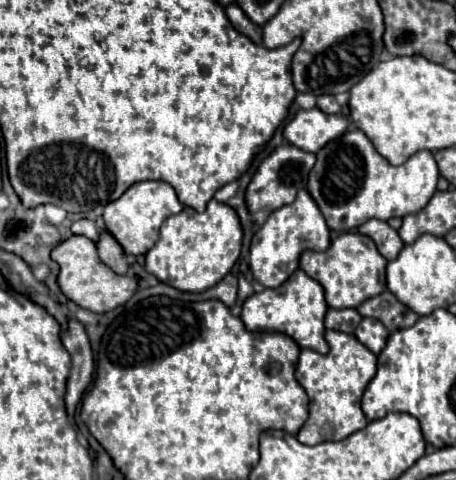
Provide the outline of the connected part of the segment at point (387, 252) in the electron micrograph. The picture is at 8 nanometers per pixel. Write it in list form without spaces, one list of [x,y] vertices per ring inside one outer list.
[[[371,218],[371,220],[363,222],[357,230],[359,230],[361,234],[369,236],[369,238],[375,242],[375,246],[379,248],[381,256],[387,258],[387,260],[397,258],[399,250],[403,248],[403,242],[401,242],[397,230],[393,230],[393,228],[391,228],[387,222],[383,222],[383,220]]]

